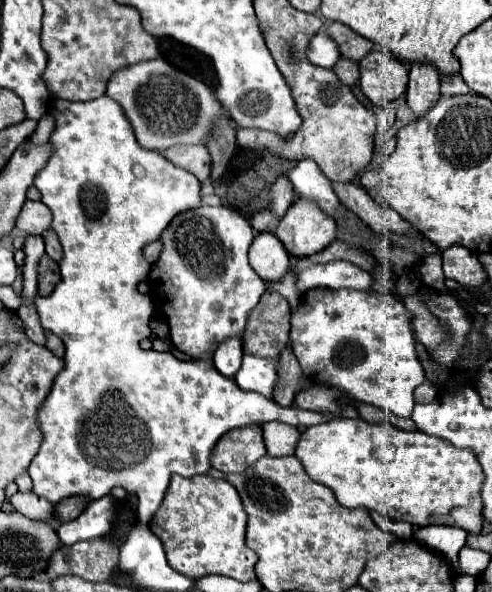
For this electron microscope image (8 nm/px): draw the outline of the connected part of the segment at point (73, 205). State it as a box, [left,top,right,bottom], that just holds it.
[29,95,329,523]

